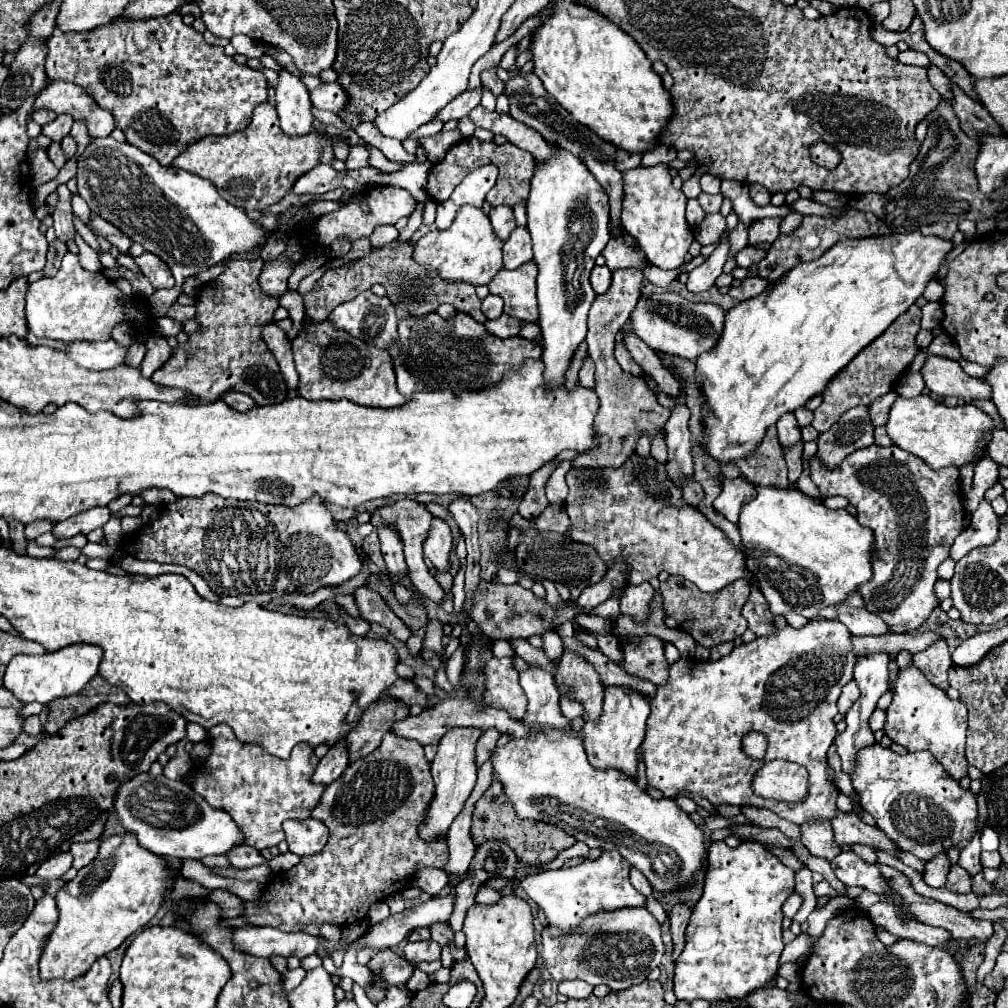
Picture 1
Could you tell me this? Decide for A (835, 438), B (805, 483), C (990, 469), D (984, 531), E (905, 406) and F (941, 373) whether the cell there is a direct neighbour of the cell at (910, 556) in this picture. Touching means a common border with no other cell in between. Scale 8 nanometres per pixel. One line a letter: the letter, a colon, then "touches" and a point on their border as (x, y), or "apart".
A: touches (843, 459)
B: touches (810, 475)
C: touches (964, 506)
D: touches (955, 538)
E: touches (923, 459)
F: apart

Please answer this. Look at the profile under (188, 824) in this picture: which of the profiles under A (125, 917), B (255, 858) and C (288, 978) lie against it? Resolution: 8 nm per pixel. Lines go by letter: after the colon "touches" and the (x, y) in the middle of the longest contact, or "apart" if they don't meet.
A: touches (142, 845)
B: touches (234, 847)
C: apart

